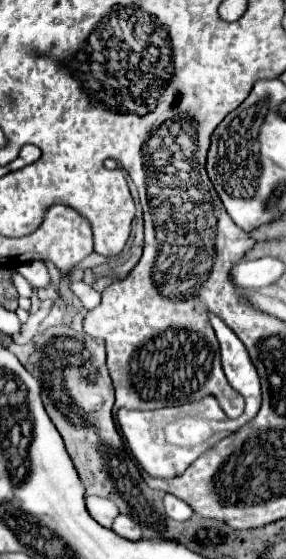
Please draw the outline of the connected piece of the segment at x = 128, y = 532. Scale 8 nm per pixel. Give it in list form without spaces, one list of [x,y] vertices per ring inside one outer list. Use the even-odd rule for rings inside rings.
[[[117,515],[117,519],[115,519],[115,523],[113,523],[111,529],[113,529],[117,535],[121,535],[121,537],[125,537],[125,539],[129,539],[129,541],[137,541],[137,539],[143,537],[141,527],[139,527],[131,517],[125,517],[125,515]]]

